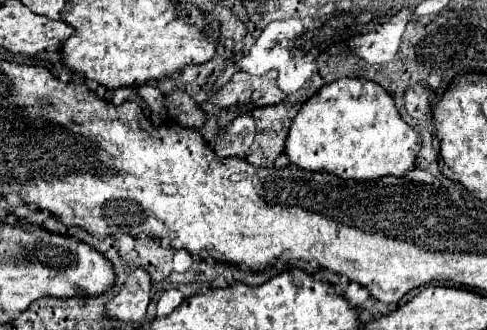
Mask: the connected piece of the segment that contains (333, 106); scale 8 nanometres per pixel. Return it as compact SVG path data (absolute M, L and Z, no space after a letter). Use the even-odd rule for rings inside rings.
M340 78L332 84L320 88L310 100L302 104L296 118L292 120L288 138L286 138L286 154L292 164L310 172L330 172L344 180L374 180L382 176L404 176L414 168L416 156L422 148L420 134L408 126L394 98L376 82L360 80L360 78Z

